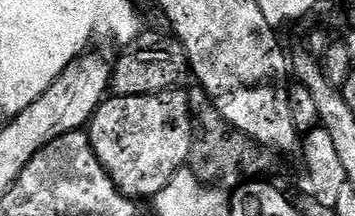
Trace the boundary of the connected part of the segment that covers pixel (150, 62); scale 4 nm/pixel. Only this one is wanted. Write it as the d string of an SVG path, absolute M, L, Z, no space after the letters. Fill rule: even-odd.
M143 30L133 41L121 48L122 56L112 67L110 86L114 95L155 95L161 91L172 91L183 86L182 82L191 74L188 53L178 37L161 35L158 31Z

